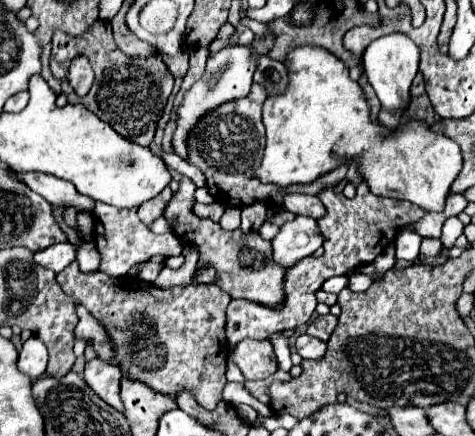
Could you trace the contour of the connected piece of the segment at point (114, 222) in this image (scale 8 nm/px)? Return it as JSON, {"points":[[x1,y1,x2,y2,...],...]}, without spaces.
{"points":[[97,203,95,209,95,243,101,253,101,271,111,275,111,277,125,277,127,271,141,263,149,261,153,255,181,255,183,251,183,241,177,237,175,231,169,231,165,235,155,235,149,231,145,223,139,221,137,209,117,209,113,205]]}

